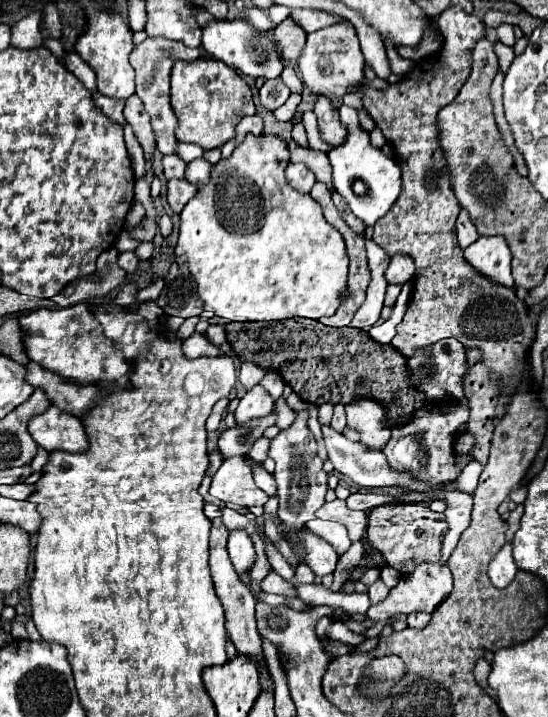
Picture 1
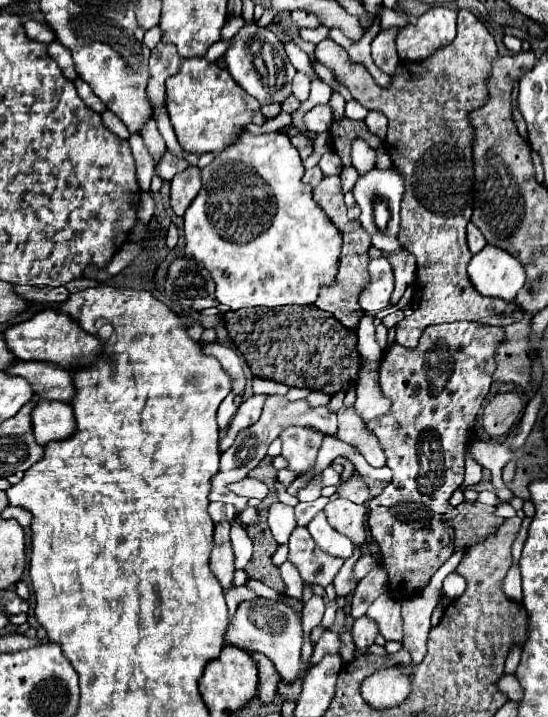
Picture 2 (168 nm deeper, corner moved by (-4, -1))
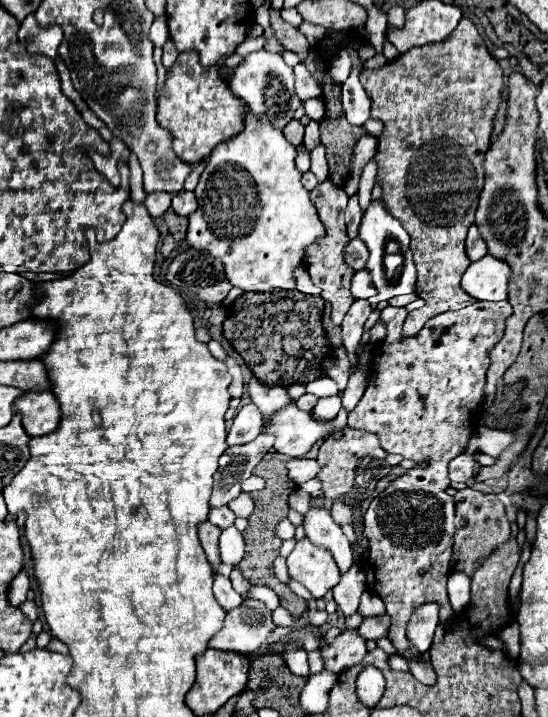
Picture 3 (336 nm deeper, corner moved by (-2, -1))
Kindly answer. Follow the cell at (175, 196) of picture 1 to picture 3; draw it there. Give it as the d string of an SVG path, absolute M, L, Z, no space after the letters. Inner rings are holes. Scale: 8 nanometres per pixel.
M182 190L180 194L174 194L174 198L172 198L172 208L174 208L174 212L176 212L178 216L188 216L188 214L192 214L192 212L196 210L196 206L198 206L198 202L196 202L194 192Z

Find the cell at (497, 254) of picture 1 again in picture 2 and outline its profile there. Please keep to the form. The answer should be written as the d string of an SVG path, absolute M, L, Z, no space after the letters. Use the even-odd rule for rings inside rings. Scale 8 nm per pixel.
M486 246L482 252L472 256L468 264L468 278L482 296L512 302L524 286L526 274L512 254Z

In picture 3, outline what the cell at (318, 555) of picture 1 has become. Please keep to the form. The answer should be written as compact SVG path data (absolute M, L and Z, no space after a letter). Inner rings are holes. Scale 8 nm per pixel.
M308 538L296 542L288 556L288 572L292 580L304 584L314 598L322 598L340 580L340 570L326 548L314 546Z

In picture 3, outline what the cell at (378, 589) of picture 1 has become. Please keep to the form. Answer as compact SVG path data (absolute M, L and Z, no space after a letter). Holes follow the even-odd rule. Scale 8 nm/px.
M382 614L380 618L364 618L364 622L360 624L358 632L366 638L366 640L378 640L388 636L392 618L388 614Z

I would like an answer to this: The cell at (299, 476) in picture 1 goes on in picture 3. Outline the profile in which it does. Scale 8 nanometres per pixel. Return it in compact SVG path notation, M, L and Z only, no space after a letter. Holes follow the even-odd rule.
M294 402L278 412L272 420L272 434L276 436L274 448L286 456L304 456L320 438L330 436L346 426L346 412L340 414L332 422L314 422L308 412L298 410Z

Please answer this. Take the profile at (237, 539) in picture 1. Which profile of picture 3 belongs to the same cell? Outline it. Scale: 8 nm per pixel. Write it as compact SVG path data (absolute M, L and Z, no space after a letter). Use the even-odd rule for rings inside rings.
M230 526L226 530L222 530L220 536L220 554L222 554L222 562L230 564L230 566L238 566L244 558L244 538L242 532L236 526Z

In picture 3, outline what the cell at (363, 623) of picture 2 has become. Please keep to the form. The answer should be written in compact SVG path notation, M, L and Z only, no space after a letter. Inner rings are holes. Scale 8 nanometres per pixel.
M344 630L332 644L322 648L324 666L336 674L348 670L348 666L356 666L366 656L366 640L358 634L358 630Z

